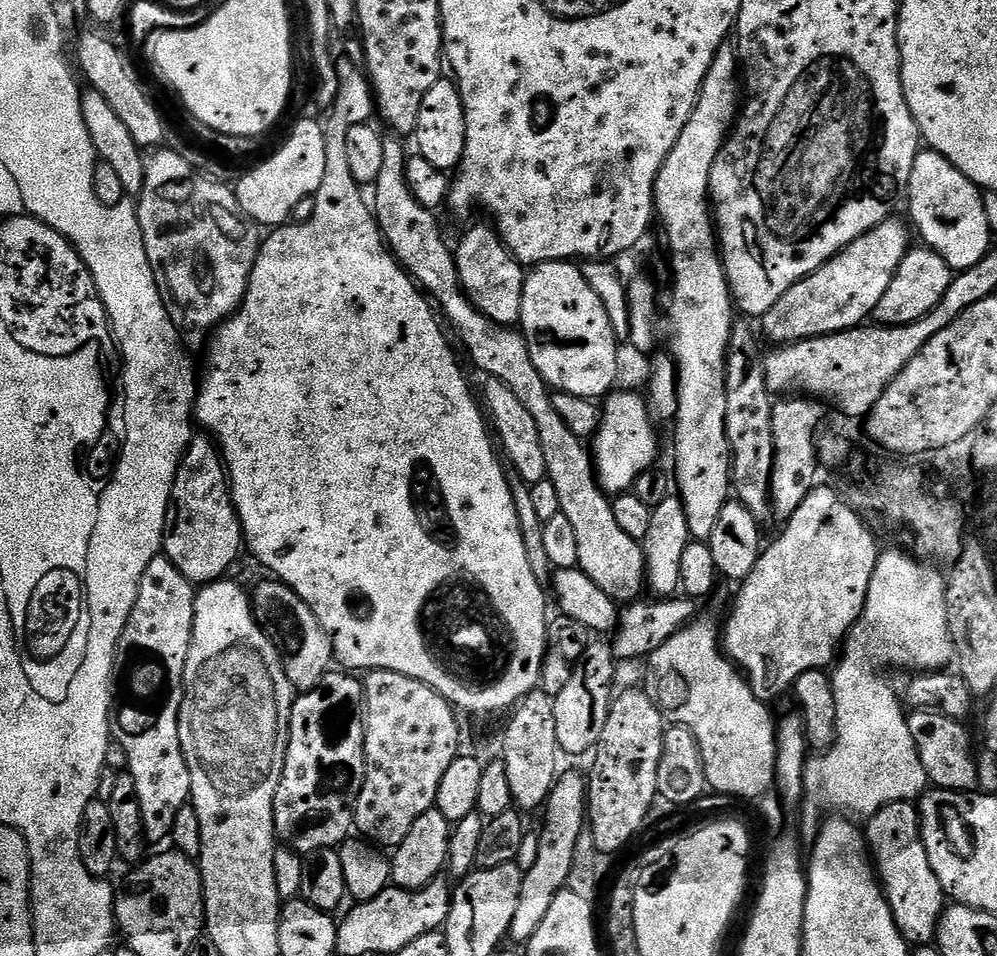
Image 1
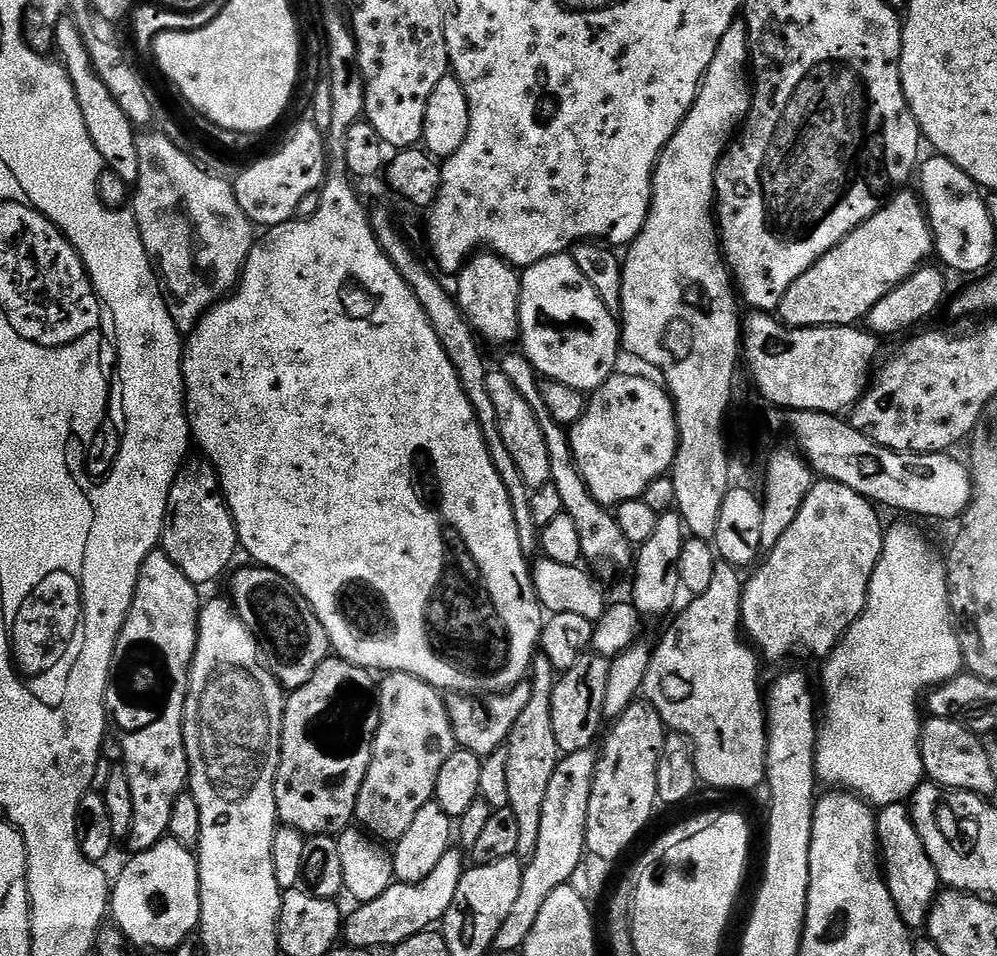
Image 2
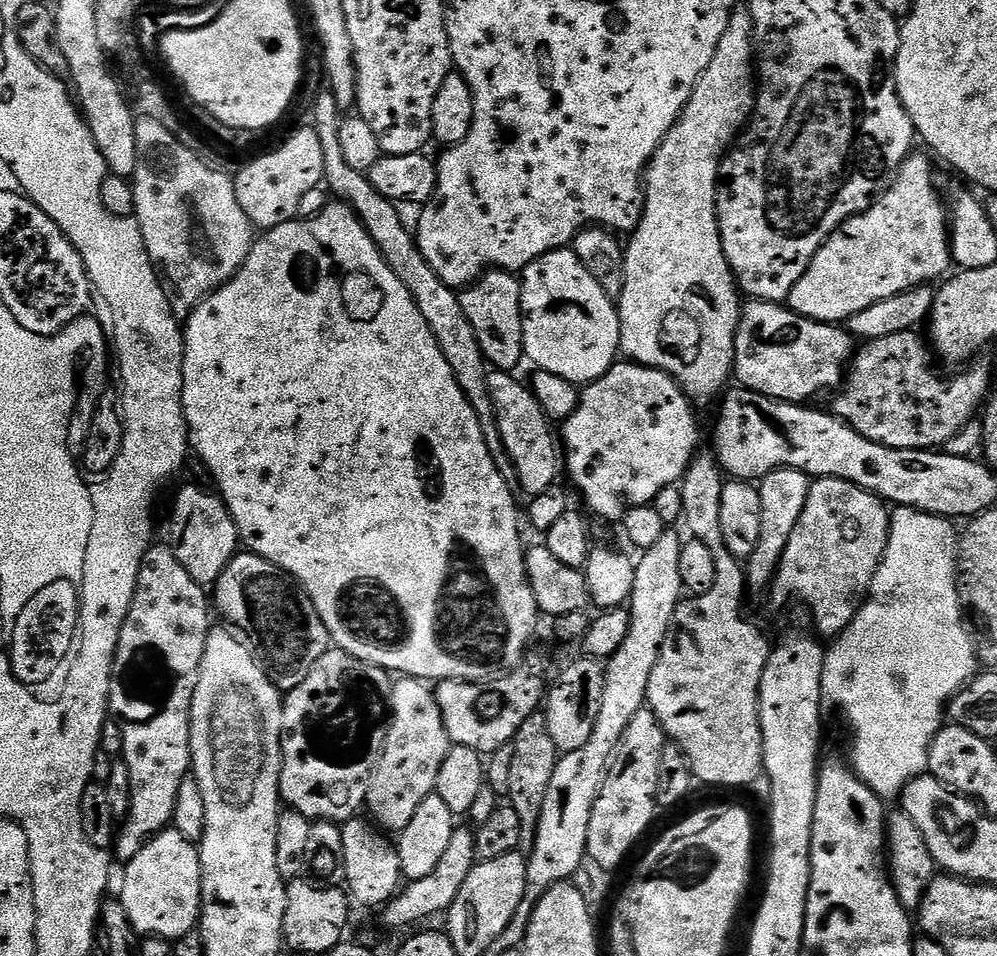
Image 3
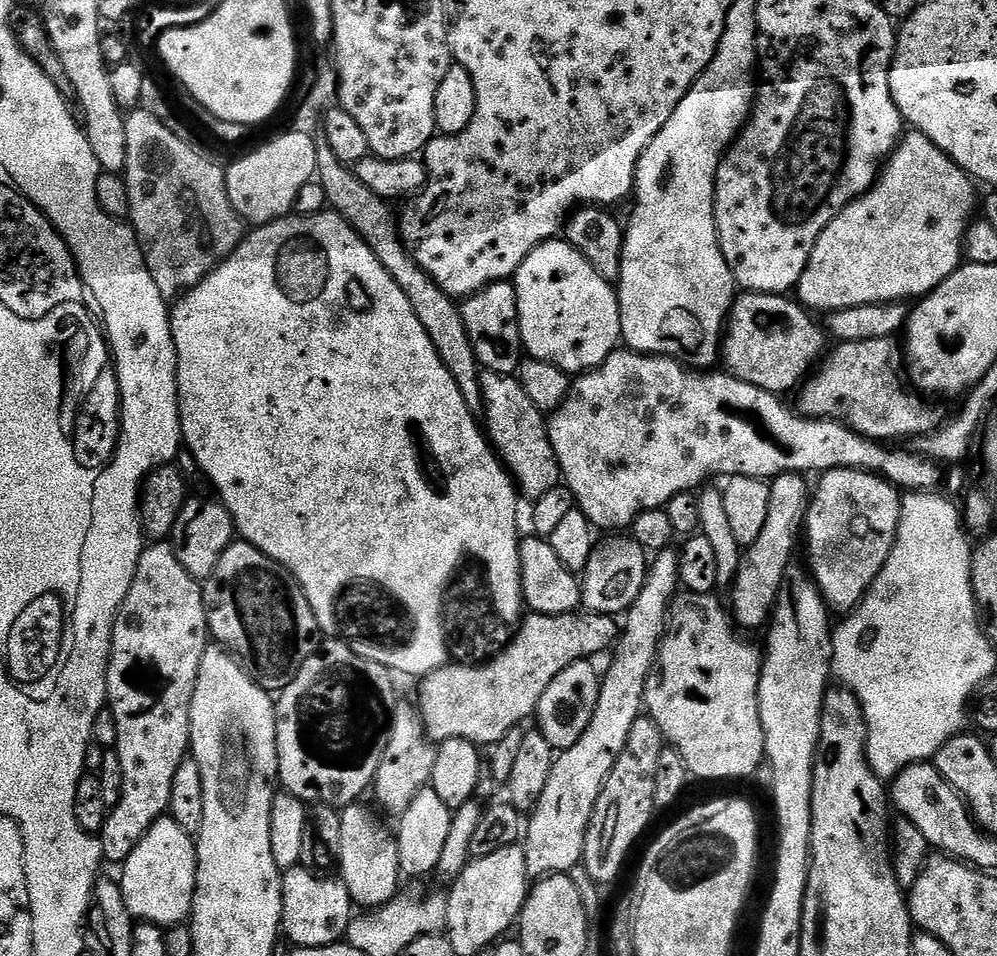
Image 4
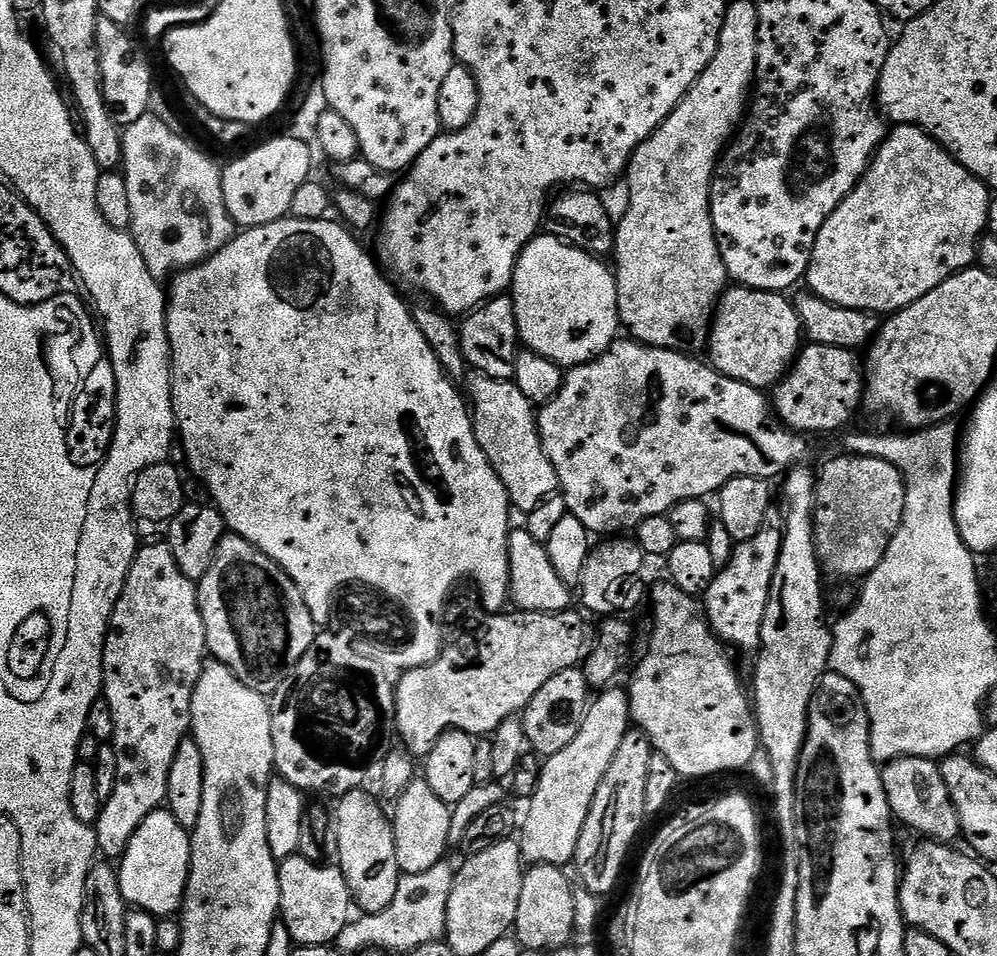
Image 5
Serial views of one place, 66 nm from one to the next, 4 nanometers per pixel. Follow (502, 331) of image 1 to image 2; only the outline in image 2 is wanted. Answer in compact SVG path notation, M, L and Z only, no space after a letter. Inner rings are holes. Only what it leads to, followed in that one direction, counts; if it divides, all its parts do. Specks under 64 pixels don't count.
M519 351L512 352L501 364L498 364L499 371L514 382L518 394L530 402L530 410L536 412L542 426L542 434L546 438L546 450L550 450L550 474L551 484L558 489L558 495L562 498L564 513L570 518L574 518L574 526L578 526L578 538L582 538L582 557L587 560L609 560L612 564L631 565L634 560L634 548L618 530L618 522L615 515L609 509L604 508L590 494L586 482L582 482L582 474L578 474L578 466L574 462L572 453L572 442L565 425L554 422L550 416L550 410L546 410L546 402L542 398L540 389L541 377L533 368L527 356Z

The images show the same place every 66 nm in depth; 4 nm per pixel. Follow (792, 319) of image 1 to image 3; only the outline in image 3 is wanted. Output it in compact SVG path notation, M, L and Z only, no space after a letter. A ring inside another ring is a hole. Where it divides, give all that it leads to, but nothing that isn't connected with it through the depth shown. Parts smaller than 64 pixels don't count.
M909 154L902 162L892 185L865 212L852 216L840 228L835 228L828 241L816 251L806 274L790 290L786 304L793 312L823 324L839 325L858 310L866 310L886 298L908 292L911 288L931 285L948 267L953 267L950 243L950 216L946 204L940 201L932 164L924 156Z

